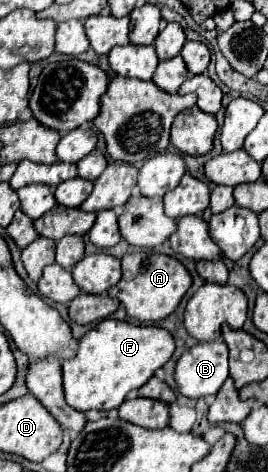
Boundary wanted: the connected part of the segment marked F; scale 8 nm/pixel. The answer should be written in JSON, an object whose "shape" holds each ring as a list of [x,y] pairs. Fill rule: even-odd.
{"shape":[[[108,317],[78,341],[76,357],[62,363],[66,403],[76,411],[110,411],[120,407],[130,391],[142,387],[154,371],[170,361],[174,349],[174,337],[162,327],[134,325]]]}

